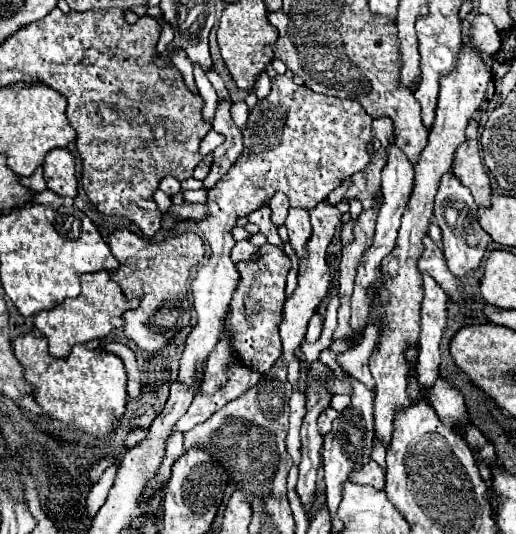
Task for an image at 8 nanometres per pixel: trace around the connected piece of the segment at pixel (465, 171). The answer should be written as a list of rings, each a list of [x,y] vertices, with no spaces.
[[[472,119],[466,127],[466,141],[458,147],[454,155],[452,171],[472,191],[474,201],[478,205],[488,205],[492,189],[478,151],[478,131],[480,131],[480,123]]]

